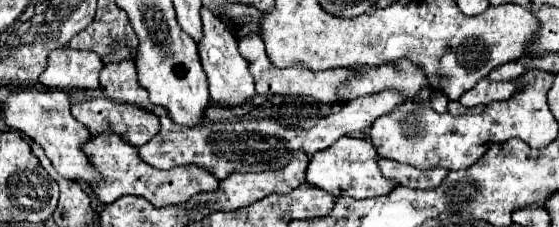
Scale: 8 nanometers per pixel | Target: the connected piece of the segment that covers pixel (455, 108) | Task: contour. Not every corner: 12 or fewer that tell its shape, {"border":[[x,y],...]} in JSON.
{"border":[[459,100],[449,102],[449,112],[453,116],[461,114],[479,114],[483,106],[465,108]]}

